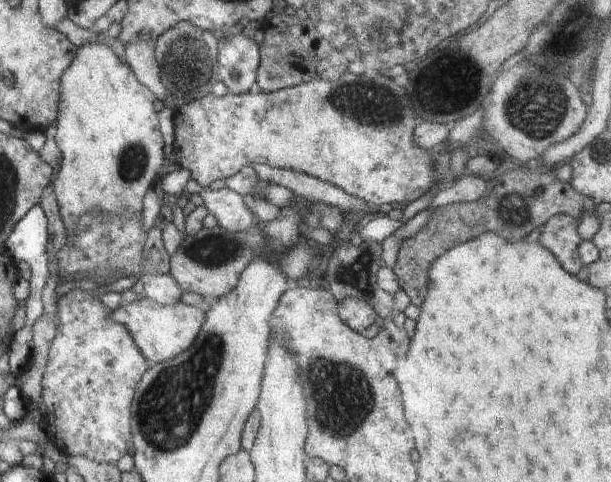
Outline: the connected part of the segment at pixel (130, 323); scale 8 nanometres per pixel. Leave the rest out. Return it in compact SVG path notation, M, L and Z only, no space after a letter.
M143 295L126 306L110 310L110 314L114 322L123 324L129 330L142 354L146 355L152 365L168 361L176 357L178 353L189 349L200 336L201 326L205 320L205 313L202 310L187 305L181 300L160 306L153 299Z

